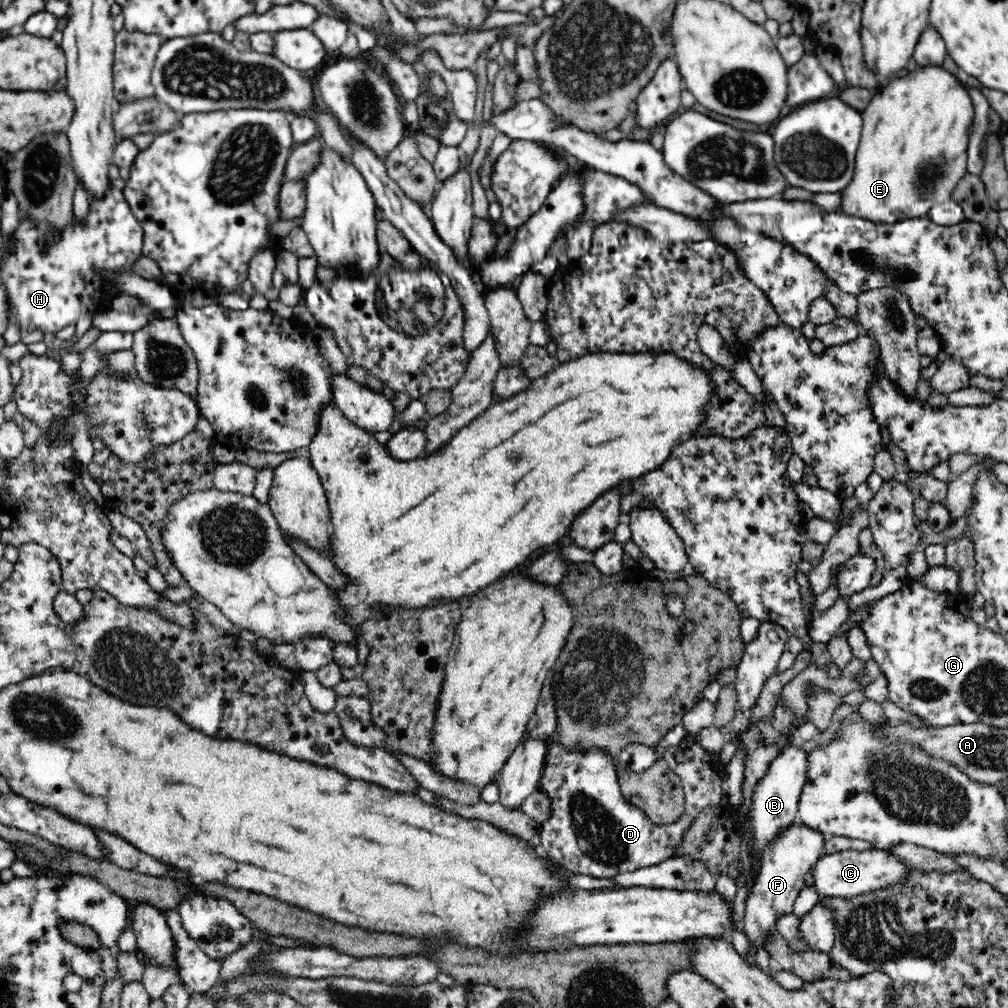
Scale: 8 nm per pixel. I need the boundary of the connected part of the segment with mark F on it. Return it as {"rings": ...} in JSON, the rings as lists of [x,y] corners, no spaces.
{"rings":[[[792,822],[784,828],[762,852],[760,868],[756,873],[752,891],[745,901],[745,915],[741,920],[744,934],[751,942],[751,951],[743,957],[762,972],[771,975],[777,967],[771,954],[766,951],[766,934],[777,930],[776,922],[782,914],[792,913],[792,908],[798,893],[803,889],[804,876],[812,869],[812,864],[817,864],[824,848],[826,836],[819,830],[812,830],[801,822]]]}

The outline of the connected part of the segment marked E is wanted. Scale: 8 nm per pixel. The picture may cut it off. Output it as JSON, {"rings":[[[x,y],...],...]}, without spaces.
{"rings":[[[919,66],[915,71],[910,71],[906,76],[894,78],[888,81],[877,92],[874,92],[873,97],[868,103],[868,107],[862,111],[862,119],[864,126],[862,128],[861,140],[858,151],[856,152],[854,176],[852,182],[840,192],[841,208],[839,212],[850,216],[857,216],[864,220],[872,222],[885,222],[886,224],[894,224],[906,218],[918,218],[925,216],[934,204],[942,204],[951,196],[951,192],[956,188],[956,184],[968,174],[968,142],[970,128],[974,124],[974,105],[969,92],[964,89],[964,85],[956,81],[956,77],[948,73],[942,66]]]}

